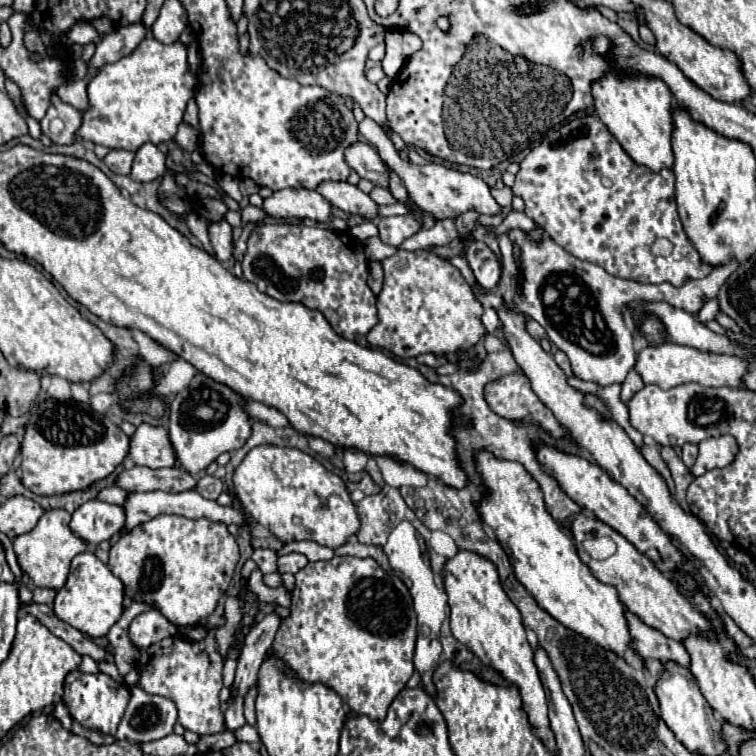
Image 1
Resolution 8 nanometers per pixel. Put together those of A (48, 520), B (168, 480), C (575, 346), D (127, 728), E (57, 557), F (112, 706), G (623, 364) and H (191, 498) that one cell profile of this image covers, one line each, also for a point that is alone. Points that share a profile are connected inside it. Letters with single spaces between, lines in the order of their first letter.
A E
B
C G
D
F
H

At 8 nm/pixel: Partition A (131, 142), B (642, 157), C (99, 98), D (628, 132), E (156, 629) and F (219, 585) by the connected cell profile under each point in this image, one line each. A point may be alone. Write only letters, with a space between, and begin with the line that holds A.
A C
B D
E
F

